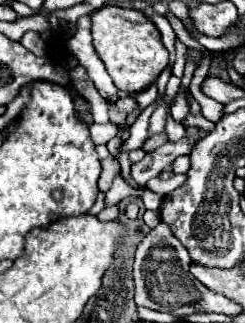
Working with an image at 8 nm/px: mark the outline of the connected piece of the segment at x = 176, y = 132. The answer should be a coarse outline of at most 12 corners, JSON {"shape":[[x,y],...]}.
{"shape":[[168,115],[165,131],[171,141],[185,135],[185,128]]}

